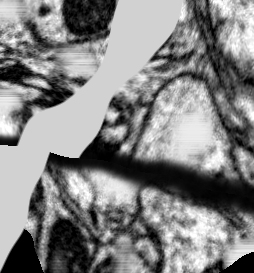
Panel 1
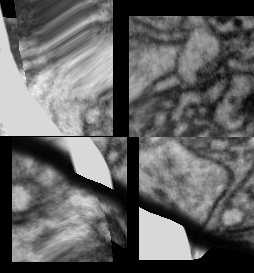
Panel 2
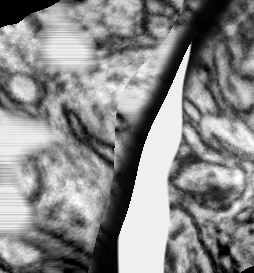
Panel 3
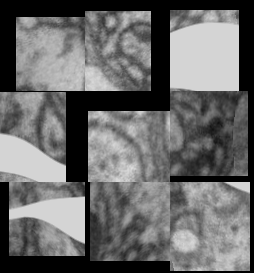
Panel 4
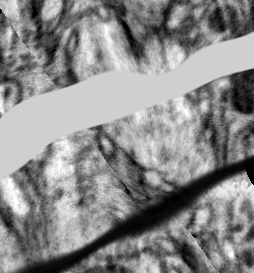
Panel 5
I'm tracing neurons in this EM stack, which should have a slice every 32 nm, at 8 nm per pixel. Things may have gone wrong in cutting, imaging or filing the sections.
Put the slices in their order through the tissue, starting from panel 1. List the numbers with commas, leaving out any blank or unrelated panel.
1, 4, 5, 2, 3

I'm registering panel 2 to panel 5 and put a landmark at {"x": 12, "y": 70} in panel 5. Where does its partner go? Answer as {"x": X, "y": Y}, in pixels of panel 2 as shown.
{"x": 84, "y": 231}

